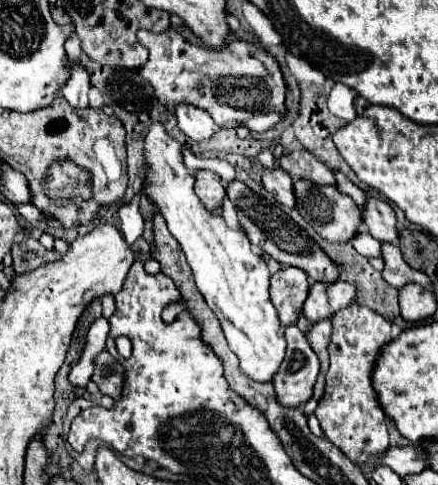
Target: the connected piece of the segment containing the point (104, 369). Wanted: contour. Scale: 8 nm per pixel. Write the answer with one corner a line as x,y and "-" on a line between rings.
104,349
94,359
92,381
98,385
102,395
108,395
114,401
118,401
122,393
122,385
124,385
124,367

